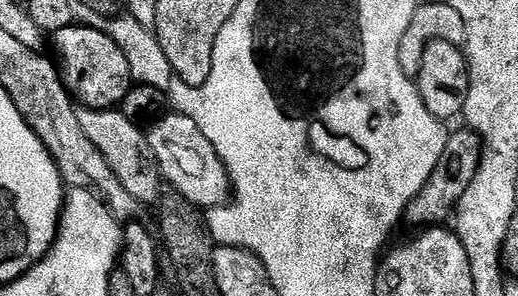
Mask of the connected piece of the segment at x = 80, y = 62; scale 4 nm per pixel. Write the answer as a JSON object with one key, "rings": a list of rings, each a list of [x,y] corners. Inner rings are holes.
{"rings":[[[74,25],[59,29],[52,36],[51,43],[57,46],[56,58],[59,60],[59,70],[65,87],[80,106],[92,110],[116,108],[123,101],[123,97],[127,97],[129,88],[134,86],[131,65],[127,65],[123,49],[119,49],[119,45],[115,45],[115,41],[107,37],[107,33]]]}

